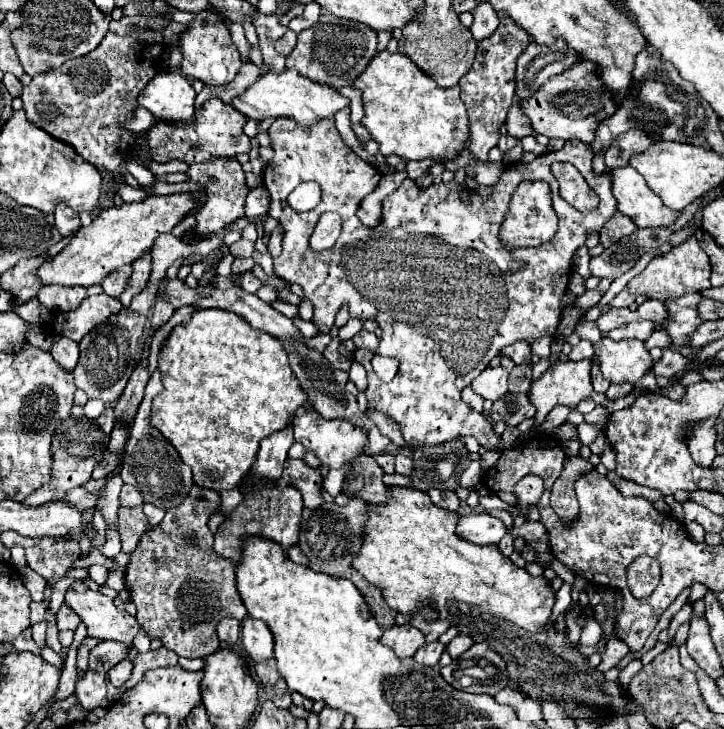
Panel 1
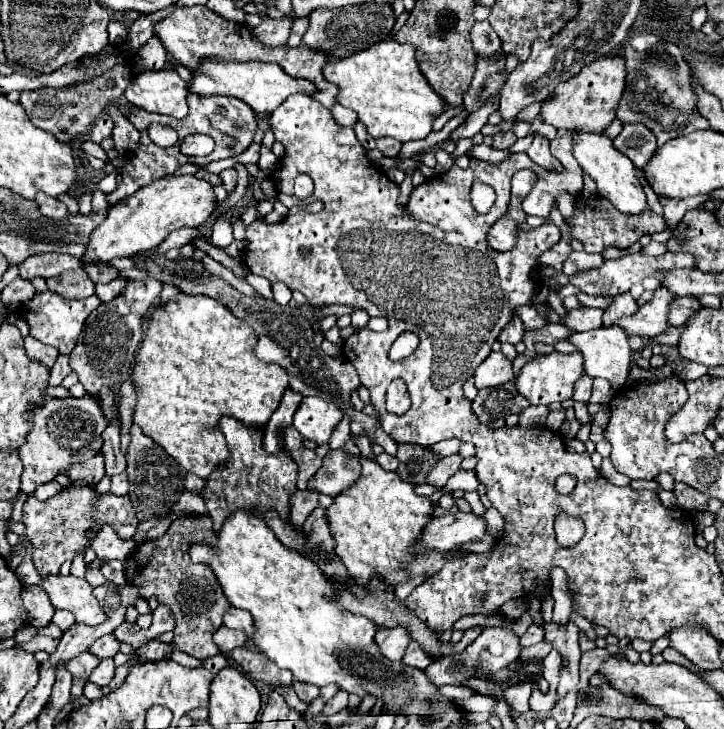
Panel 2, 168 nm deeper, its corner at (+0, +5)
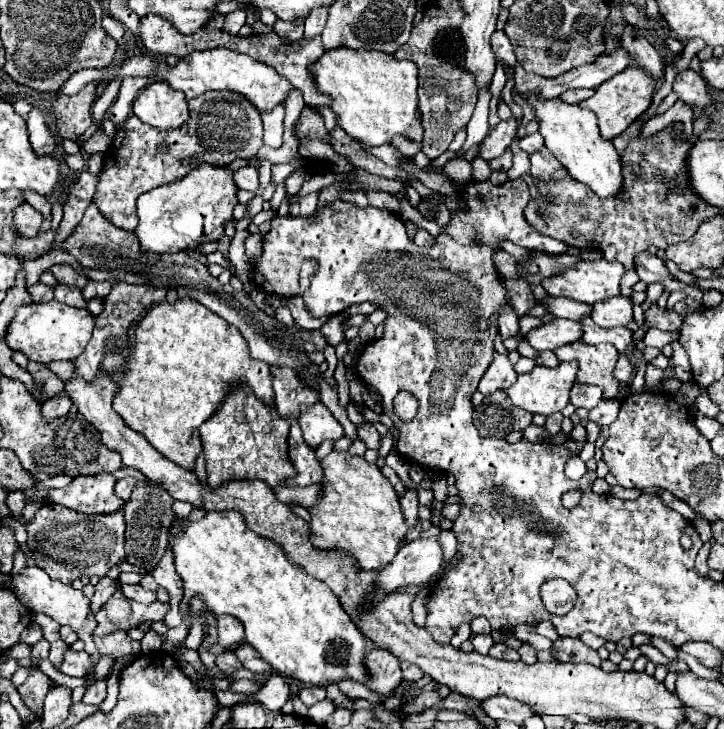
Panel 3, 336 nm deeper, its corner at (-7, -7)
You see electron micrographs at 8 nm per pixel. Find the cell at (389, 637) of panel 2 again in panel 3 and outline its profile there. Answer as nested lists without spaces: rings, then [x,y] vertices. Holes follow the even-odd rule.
[[[372,648],[366,656],[366,664],[372,676],[372,682],[366,682],[366,686],[382,696],[390,696],[392,690],[402,682],[400,660],[392,652],[386,652],[384,648]]]

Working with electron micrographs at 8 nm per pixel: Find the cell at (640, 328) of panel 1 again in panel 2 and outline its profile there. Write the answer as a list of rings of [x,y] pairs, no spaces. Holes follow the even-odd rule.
[[[629,292],[617,294],[617,296],[613,296],[613,304],[609,304],[609,308],[605,308],[605,312],[603,312],[603,324],[611,326],[613,320],[623,318],[623,316],[631,316],[631,314],[637,312],[637,308],[639,306]]]

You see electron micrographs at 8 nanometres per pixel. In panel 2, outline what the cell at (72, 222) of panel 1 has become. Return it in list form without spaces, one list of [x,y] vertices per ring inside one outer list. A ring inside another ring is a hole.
[[[43,192],[35,196],[35,202],[37,202],[37,208],[41,208],[41,214],[47,216],[47,218],[61,220],[61,218],[65,218],[65,214],[67,214],[65,204],[61,204],[57,198],[47,196],[47,194],[43,194]]]

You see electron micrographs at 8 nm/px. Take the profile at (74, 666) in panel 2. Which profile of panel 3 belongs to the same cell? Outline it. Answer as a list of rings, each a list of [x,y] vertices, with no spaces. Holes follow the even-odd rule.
[[[68,650],[64,656],[64,664],[60,666],[60,670],[68,676],[78,676],[78,678],[86,678],[92,666],[92,658],[88,652],[72,652]]]

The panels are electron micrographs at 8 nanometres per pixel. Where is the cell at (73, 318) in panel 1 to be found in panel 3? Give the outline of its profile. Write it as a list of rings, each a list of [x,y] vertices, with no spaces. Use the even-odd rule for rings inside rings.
[[[56,300],[42,302],[42,304],[28,304],[16,310],[16,316],[8,326],[6,344],[12,350],[20,350],[28,354],[30,360],[42,364],[48,364],[52,360],[76,360],[84,352],[92,336],[94,324],[96,324],[96,316],[90,314],[88,310],[72,308]]]

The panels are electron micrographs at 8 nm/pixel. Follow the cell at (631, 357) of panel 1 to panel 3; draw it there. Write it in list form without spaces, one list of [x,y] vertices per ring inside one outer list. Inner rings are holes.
[[[578,340],[576,344],[566,344],[564,348],[558,348],[556,356],[558,356],[558,360],[576,360],[578,362],[578,366],[580,366],[580,370],[578,370],[578,382],[580,384],[600,386],[600,390],[604,392],[606,398],[616,398],[618,394],[622,394],[622,386],[614,378],[614,366],[616,366],[616,362],[620,358],[620,352],[612,344],[592,346],[592,344],[586,344],[582,340]]]

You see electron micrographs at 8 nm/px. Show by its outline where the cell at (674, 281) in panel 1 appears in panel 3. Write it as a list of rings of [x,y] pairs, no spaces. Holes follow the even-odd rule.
[[[578,262],[560,276],[542,282],[550,296],[564,296],[586,304],[596,304],[620,296],[620,280],[626,268],[620,262]]]

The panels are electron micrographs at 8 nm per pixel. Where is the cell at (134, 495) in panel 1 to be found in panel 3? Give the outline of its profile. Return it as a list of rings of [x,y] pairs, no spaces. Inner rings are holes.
[[[126,476],[122,480],[116,482],[116,494],[122,498],[122,500],[130,500],[130,494],[132,494],[132,488],[136,484],[136,478],[132,476]]]

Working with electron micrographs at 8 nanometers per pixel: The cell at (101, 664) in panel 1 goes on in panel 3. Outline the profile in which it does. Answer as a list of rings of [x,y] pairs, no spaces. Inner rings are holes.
[[[114,632],[104,638],[94,638],[100,656],[136,656],[140,652],[140,642],[134,642],[126,632]]]

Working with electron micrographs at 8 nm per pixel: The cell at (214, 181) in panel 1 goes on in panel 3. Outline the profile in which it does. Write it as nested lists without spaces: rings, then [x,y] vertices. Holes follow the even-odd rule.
[[[244,166],[234,172],[234,184],[238,188],[250,188],[252,192],[258,190],[258,170],[254,166]]]

